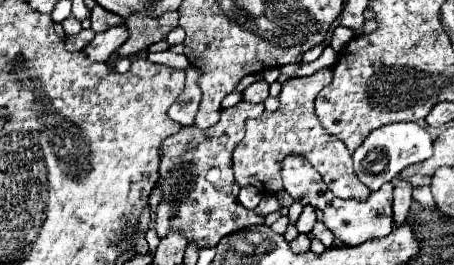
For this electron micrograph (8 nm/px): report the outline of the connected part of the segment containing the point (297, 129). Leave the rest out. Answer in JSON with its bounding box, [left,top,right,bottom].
[232,68,372,200]

